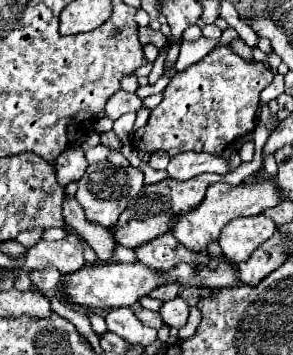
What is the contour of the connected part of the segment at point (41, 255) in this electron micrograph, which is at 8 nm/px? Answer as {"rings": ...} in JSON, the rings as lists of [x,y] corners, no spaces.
{"rings":[[[66,236],[60,242],[46,242],[40,240],[36,246],[32,246],[26,254],[24,270],[32,272],[34,268],[42,266],[56,266],[60,274],[70,274],[76,272],[84,266],[84,256],[82,256],[82,244],[78,242],[76,236]]]}

